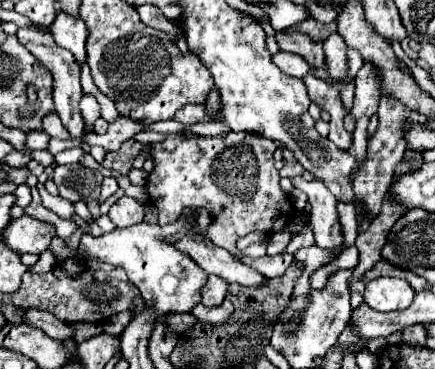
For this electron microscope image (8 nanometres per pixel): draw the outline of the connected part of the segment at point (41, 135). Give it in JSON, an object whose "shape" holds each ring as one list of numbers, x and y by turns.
{"shape":[[28,131,26,133,26,149,28,149,28,155,30,155,30,151,38,151,38,149,46,149,48,147,48,141,50,141,50,137,48,137,48,133,44,133,44,131]]}

